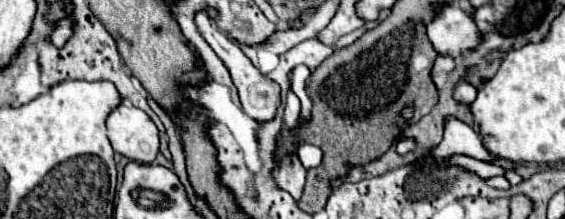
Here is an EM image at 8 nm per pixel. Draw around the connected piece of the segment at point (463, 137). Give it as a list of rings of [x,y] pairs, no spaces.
[[[452,116],[447,117],[445,125],[445,137],[443,141],[435,147],[435,155],[449,157],[449,155],[467,155],[485,163],[493,163],[493,157],[487,153],[483,147],[481,137],[463,121],[459,121]]]

